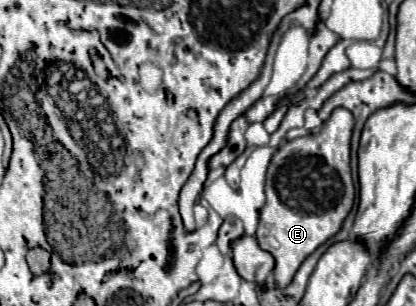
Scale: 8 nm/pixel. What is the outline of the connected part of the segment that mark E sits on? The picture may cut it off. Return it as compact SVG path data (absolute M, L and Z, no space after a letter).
M339 107L323 123L321 133L287 141L269 163L265 195L267 203L259 213L257 241L263 251L275 257L275 281L279 289L291 285L301 263L325 241L339 233L355 199L349 167L349 141L353 115Z

